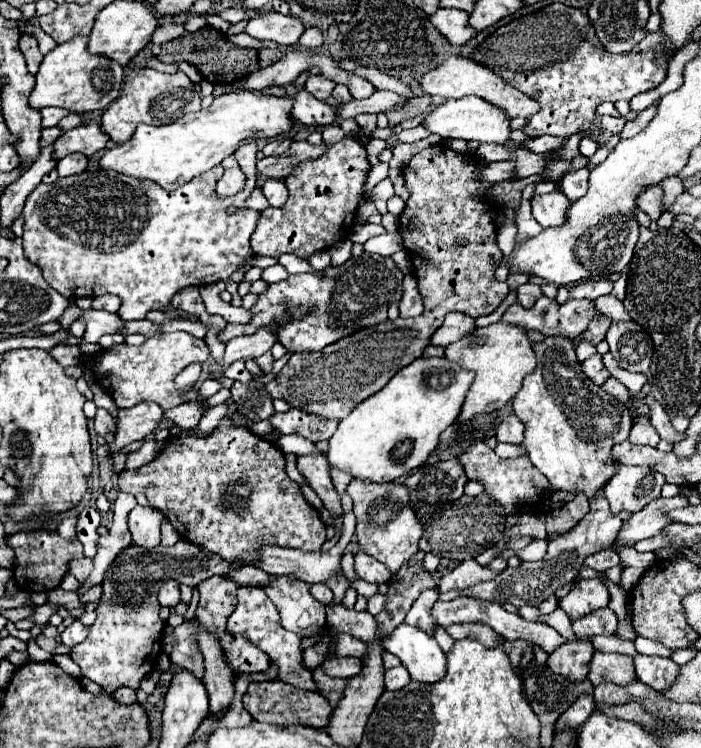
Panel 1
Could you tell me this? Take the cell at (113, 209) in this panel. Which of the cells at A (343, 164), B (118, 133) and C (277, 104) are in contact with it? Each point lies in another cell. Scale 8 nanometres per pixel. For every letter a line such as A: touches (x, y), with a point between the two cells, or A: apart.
A: touches (253, 232)
B: apart
C: touches (156, 182)

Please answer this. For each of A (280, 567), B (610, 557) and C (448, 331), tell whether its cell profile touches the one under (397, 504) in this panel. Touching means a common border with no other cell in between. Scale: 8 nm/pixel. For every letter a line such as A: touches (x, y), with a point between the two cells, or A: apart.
A: touches (355, 523)
B: apart
C: apart

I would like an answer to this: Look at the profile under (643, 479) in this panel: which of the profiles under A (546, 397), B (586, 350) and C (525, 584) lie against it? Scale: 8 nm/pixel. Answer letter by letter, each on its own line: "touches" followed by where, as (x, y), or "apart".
A: touches (611, 477)
B: apart
C: touches (609, 505)

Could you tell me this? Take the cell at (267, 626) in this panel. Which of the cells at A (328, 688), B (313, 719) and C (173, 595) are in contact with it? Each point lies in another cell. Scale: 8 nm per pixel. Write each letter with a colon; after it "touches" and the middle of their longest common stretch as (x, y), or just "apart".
A: touches (313, 681)
B: touches (295, 686)
C: apart

